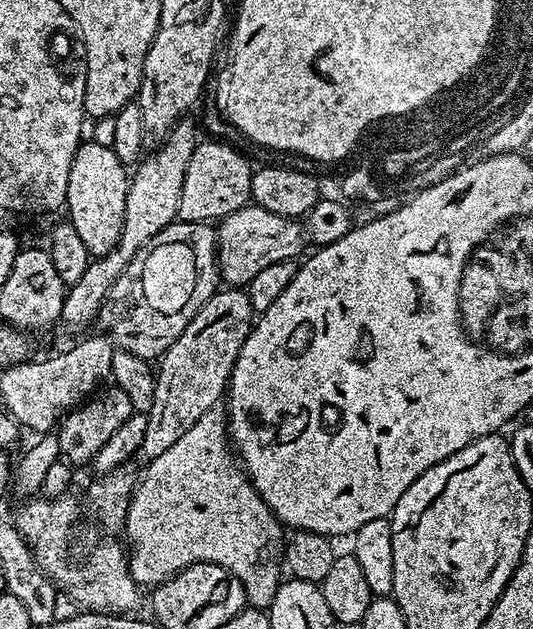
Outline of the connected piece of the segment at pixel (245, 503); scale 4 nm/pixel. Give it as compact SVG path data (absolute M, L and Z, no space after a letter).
M213 409L207 411L202 417L198 417L198 421L194 421L194 425L190 425L190 429L186 429L186 433L182 433L182 437L178 437L178 441L174 441L174 445L170 445L170 449L166 449L166 453L162 453L162 457L154 457L154 461L147 464L143 470L144 475L142 471L136 484L136 489L132 492L132 504L128 510L126 520L126 532L128 531L128 539L132 542L132 551L130 547L130 554L128 555L128 568L137 584L161 584L164 580L170 580L172 576L190 565L200 562L212 562L214 565L221 566L222 569L228 571L230 575L233 575L242 583L245 587L247 602L253 608L267 609L271 607L274 601L274 593L280 588L282 582L282 567L278 562L278 548L282 543L282 535L280 539L282 524L276 518L276 514L266 505L266 501L262 501L262 497L253 489L251 481L248 480L248 474L238 462L237 456L230 446L225 412L220 409Z

